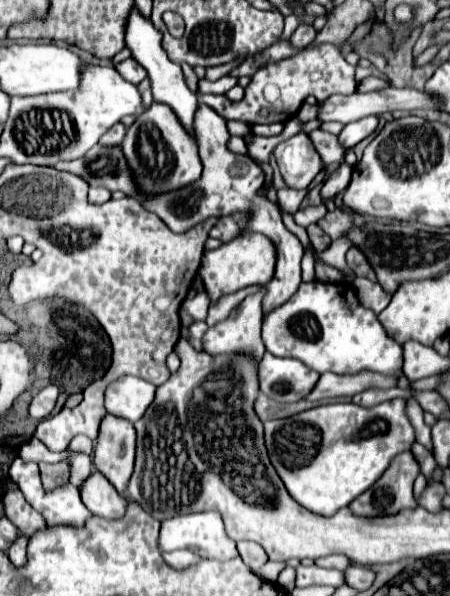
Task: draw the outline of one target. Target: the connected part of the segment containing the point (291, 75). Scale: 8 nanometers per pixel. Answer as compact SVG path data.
M322 44L318 48L306 48L286 60L262 66L252 76L252 82L248 84L246 94L240 102L230 102L228 98L214 94L204 94L204 96L198 94L198 102L214 108L224 120L240 120L252 126L252 124L274 124L290 120L292 116L296 116L306 96L330 98L332 94L352 94L352 92L356 92L354 66L350 66L342 58L340 50L334 44Z

